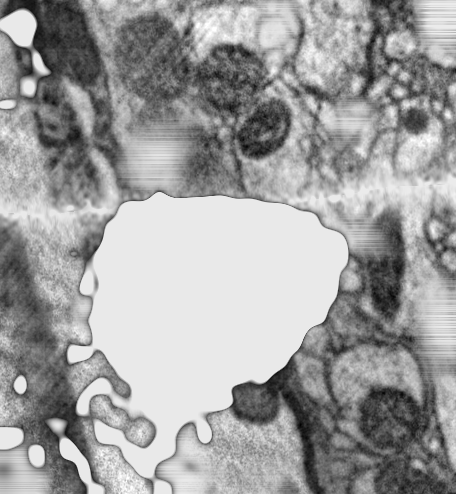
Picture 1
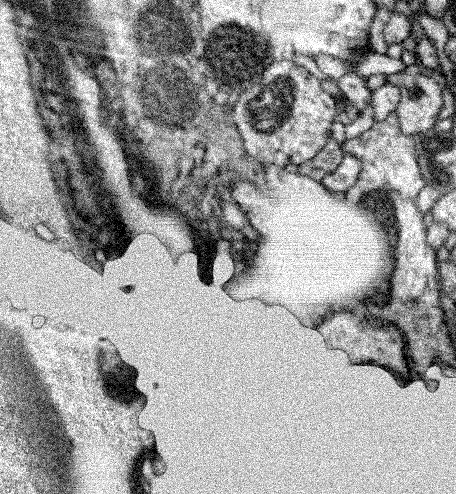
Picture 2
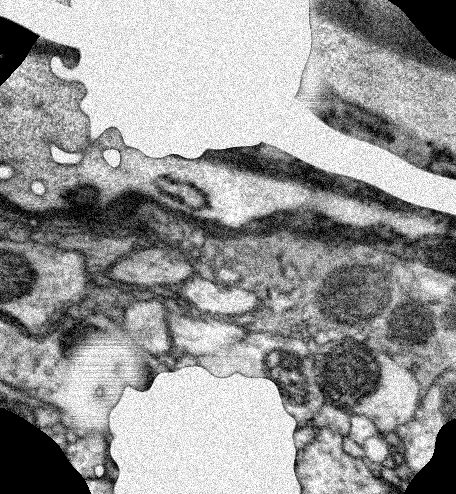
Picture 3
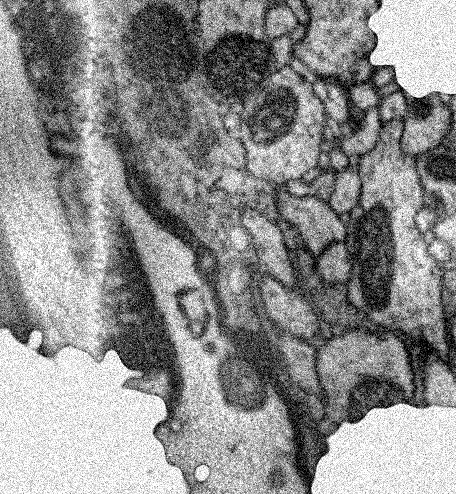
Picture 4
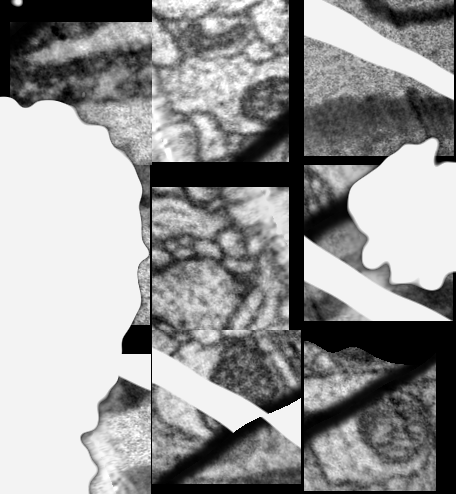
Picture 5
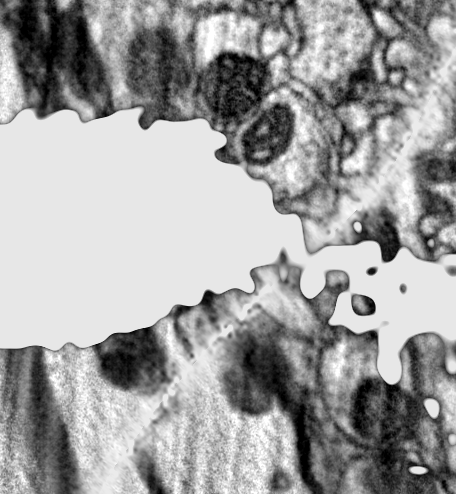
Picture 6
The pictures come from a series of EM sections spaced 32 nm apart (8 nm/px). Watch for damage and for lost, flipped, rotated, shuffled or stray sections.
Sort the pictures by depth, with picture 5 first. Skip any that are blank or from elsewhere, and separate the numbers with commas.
5, 3, 2, 6, 4, 1

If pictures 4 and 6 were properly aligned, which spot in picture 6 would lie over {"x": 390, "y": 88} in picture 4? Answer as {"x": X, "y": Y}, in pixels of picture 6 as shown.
{"x": 388, "y": 108}

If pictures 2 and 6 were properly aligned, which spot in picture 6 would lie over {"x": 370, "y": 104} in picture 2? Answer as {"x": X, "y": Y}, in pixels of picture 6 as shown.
{"x": 366, "y": 137}

